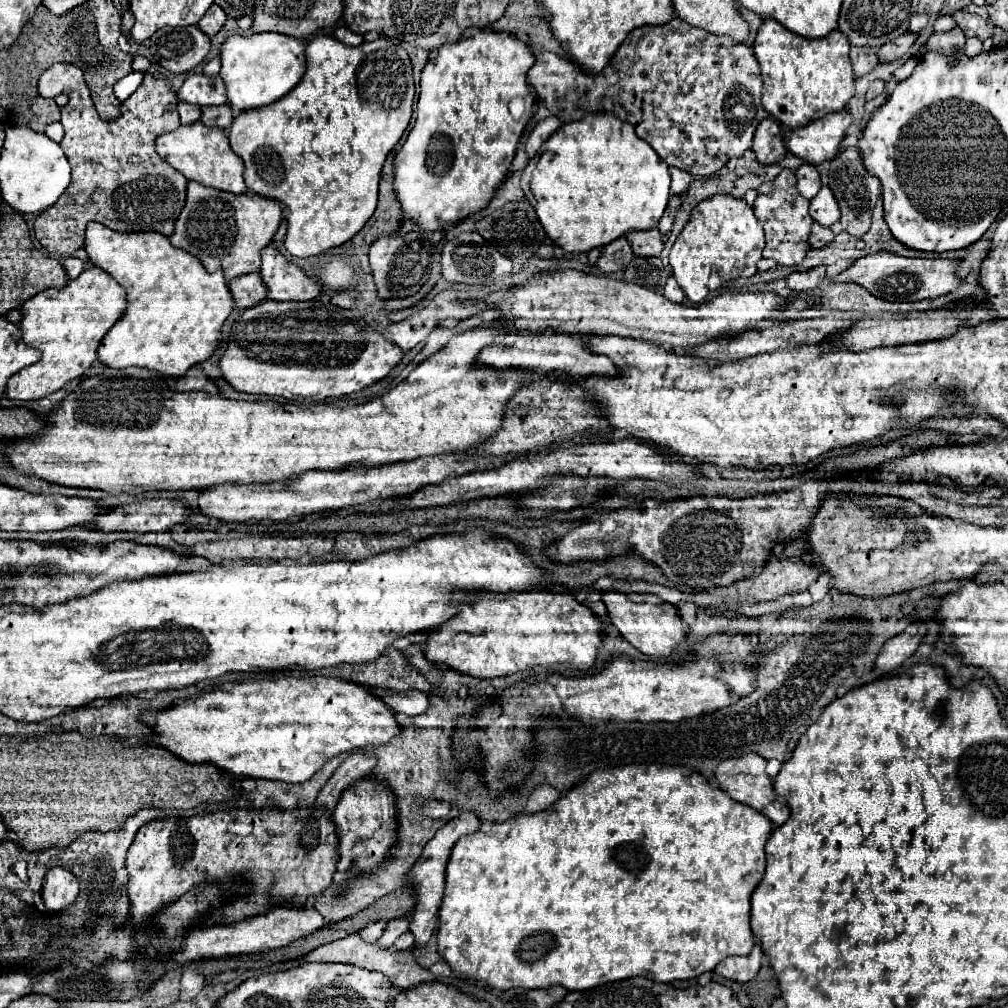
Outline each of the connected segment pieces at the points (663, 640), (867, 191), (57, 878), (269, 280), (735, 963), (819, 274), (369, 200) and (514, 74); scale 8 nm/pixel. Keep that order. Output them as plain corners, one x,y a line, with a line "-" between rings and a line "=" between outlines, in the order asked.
605,592
603,602
609,610
613,626
623,634
623,638
641,650
643,654
669,658
677,646
687,642
685,624
679,616
679,606
657,600
657,594
623,594
623,592
=
857,146
845,148
837,158
831,160
827,186
833,190
833,194
835,194
837,202
839,202
841,228
851,236
861,238
869,230
871,212
873,212
873,206
875,206
875,202
877,202
877,198
881,194
881,182
879,182
879,178
867,174
867,168
863,166
863,158
861,158
861,152
859,152
=
51,868
45,874
45,882
41,888
41,898
45,902
47,912
59,914
69,910
79,896
79,880
65,868
=
273,246
263,248
261,252
263,266
261,278
267,286
267,298
271,300
315,300
321,288
305,276
305,272
279,254
=
755,942
751,954
747,956
729,956
723,962
719,962
715,966
715,974
727,978
727,980
735,980
735,982
749,982
751,978
755,978
755,974
761,968
761,944
=
817,266
817,268
805,270
805,272
793,272
787,276
789,288
799,290
799,292
809,292
809,290
821,286
823,280
825,280
825,266
=
315,36
305,50
307,56
307,70
301,78
301,82
289,92
285,94
281,100
277,100
275,104
257,108
257,110
247,110
241,112
235,120
233,126
229,130
229,140
231,140
231,148
233,152
245,162
245,182
247,188
251,188
253,192
265,196
265,198
273,198
283,202
289,208
289,216
287,216
287,234
285,234
285,248
291,256
299,256
299,258
307,258
313,254
321,254
327,248
335,248
341,246
343,242
351,240
363,226
365,222
371,218
371,214
375,212
377,206
377,192
379,192
379,174
381,174
381,166
387,158
387,154
393,150
393,146
399,142
399,138
403,136
405,128
409,126
411,120
411,112
413,112
413,96
415,96
415,86
413,86
413,74
411,74
411,62
409,62
409,54
403,46
391,42
389,38
377,38
373,42
361,44
361,46
345,46
341,42
337,42
331,36
=
475,30
475,34
471,34
471,36
463,36
457,42
445,44
437,50
437,56
427,62
427,66
421,72
421,92
419,92
419,102
417,102
415,126
411,128
405,144
401,146
401,150
395,154
395,160
393,160
393,176
395,176
393,188
395,188
395,194
401,202
403,220
411,220
413,224
419,226
421,232
435,232
435,230
443,230
443,226
447,226
447,224
457,224
457,222
461,222
473,214
479,214
481,210
485,210
489,206
489,202
493,200
493,196
497,192
497,186
503,182
503,178
507,176
507,172
511,168
517,142
523,134
527,120
531,118
531,106
535,102
535,90
527,84
525,76
527,76
527,70
533,66
533,62
535,62
535,58
533,58
533,54
525,42
509,36
507,32
491,32
491,30
489,32

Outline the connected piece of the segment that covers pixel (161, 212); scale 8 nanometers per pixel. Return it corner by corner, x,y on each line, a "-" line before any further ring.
53,64
41,78
39,78
39,94
43,98
57,98
59,94
67,94
69,102
61,108
61,124
65,128
65,136
61,140
61,148
71,164
71,184
63,192
63,198
55,202
55,206
41,212
35,220
35,236
43,248
49,252
59,252
71,256
75,250
81,248
85,238
87,222
95,220
119,232
159,232
169,236
173,232
175,220
185,204
185,190
187,178
177,172
171,164
167,164
155,152
155,138
163,132
179,128
179,114
177,114
177,94
169,88
163,78
155,78
153,74
145,72
143,82
139,88
121,104
121,116
111,122
103,122
93,106
89,88
83,80
83,72
71,64

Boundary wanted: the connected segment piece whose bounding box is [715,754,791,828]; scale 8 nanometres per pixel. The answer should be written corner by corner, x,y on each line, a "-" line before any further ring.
745,754
741,758
729,758
729,760
723,760
717,770
715,770
715,778
719,780
719,788
723,792
727,792
733,800
737,802
743,802
751,808
755,808
757,812
761,812
763,816
767,816
771,820
771,824
777,828
781,826
783,822
787,822
789,818
789,808
777,798
775,790
773,790
773,784
771,784
771,778
765,774
765,760
759,756
759,754

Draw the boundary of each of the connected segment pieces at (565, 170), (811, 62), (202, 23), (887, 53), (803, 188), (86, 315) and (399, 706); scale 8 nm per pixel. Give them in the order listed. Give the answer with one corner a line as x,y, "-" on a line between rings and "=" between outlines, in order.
593,114
583,120
563,124
531,158
521,172
521,190
535,206
545,234
565,252
583,254
597,246
605,246
627,232
655,228
671,196
669,166
655,150
643,142
631,124
623,124
613,114
=
763,20
753,52
761,66
765,84
761,98
763,108
789,130
807,126
813,120
843,110
855,92
849,42
839,30
833,30
819,40
809,40
789,32
775,20
=
213,4
213,6
207,10
207,14
199,20
197,26
199,26
205,34
215,36
215,34
221,30
223,22
225,22
225,12
223,12
217,4
=
905,32
903,36
899,36
899,38
895,38
895,40
887,42
887,44
883,44
883,46
879,48
879,64
889,64
889,62
901,58
903,54
907,54
907,50
913,46
915,38
917,38
915,34
=
803,164
799,170
795,170
795,174
797,174
797,190
801,192
803,198
811,200
821,188
821,176
817,168
813,164
=
101,268
81,272
67,286
43,290
21,306
21,322
17,324
27,346
37,348
41,358
19,370
7,380
7,398
39,400
63,388
67,382
81,378
97,360
97,346
107,330
123,316
125,290
=
383,688
373,690
391,710
403,712
407,716
417,716
427,712
429,708
429,694
419,692
419,690
407,690
407,692
389,692

